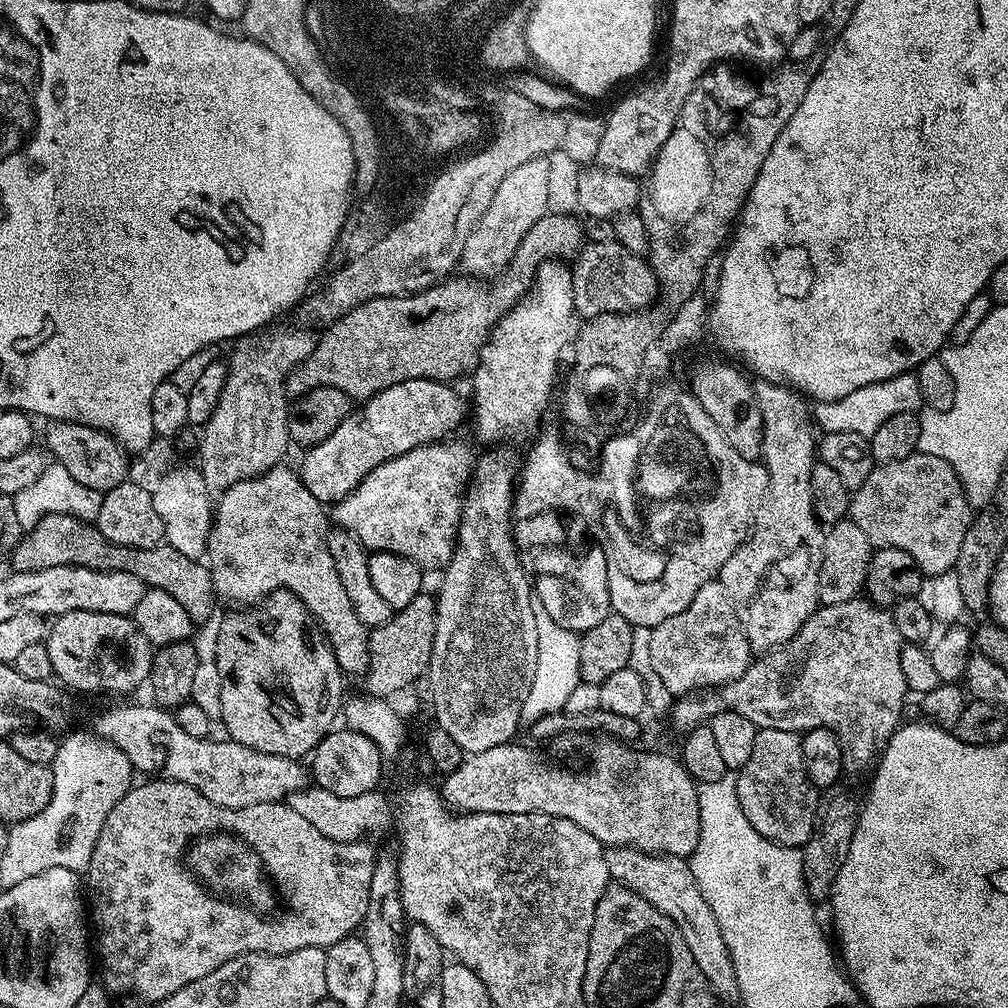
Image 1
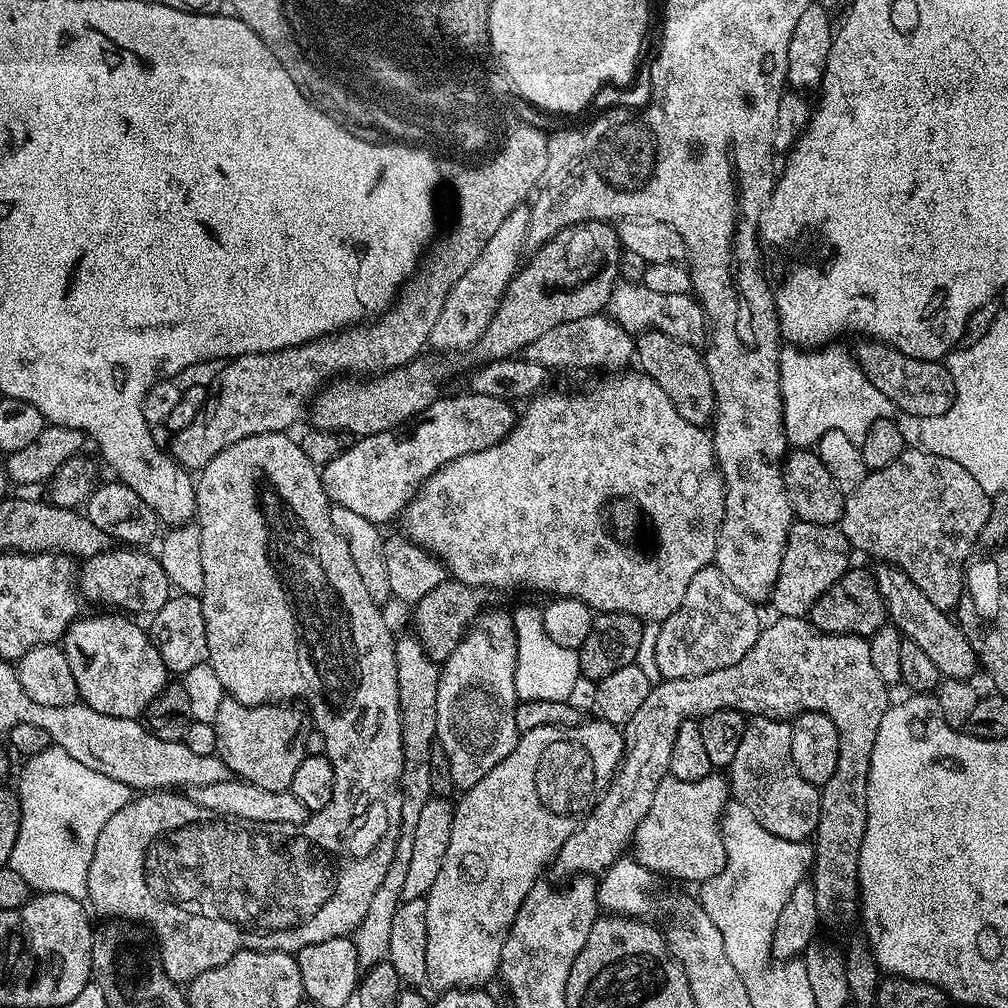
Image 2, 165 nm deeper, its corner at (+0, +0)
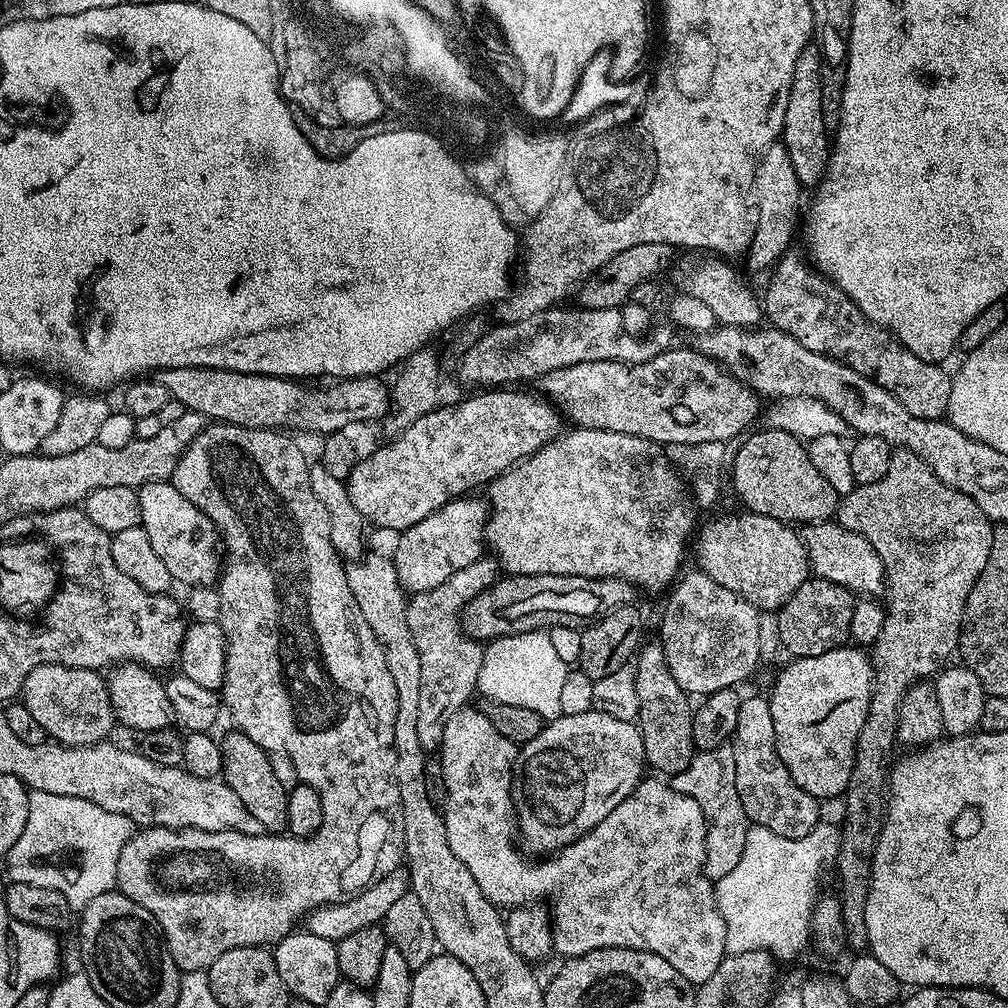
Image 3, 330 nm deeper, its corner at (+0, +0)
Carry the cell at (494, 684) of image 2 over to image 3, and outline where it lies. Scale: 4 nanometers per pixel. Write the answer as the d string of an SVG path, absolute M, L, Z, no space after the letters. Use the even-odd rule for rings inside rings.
M472 707L460 708L450 718L450 722L446 722L446 734L442 734L438 755L442 762L444 781L448 791L448 801L444 804L442 815L446 826L446 836L450 842L450 850L454 850L454 858L458 858L458 862L462 862L466 866L466 870L470 870L470 874L474 874L474 882L478 882L478 890L482 890L484 897L504 910L532 906L540 902L536 900L552 899L550 927L552 929L552 947L557 957L560 955L560 958L571 958L590 954L590 950L602 950L603 948L633 948L656 954L658 958L666 958L666 962L670 962L670 966L674 966L674 970L678 970L682 974L682 978L686 978L694 986L705 984L707 980L714 978L718 966L726 955L726 922L718 910L714 881L704 873L704 843L708 827L704 821L702 806L698 806L698 802L694 802L694 798L674 790L667 779L652 778L656 780L648 780L649 778L644 778L617 808L610 810L610 814L606 814L606 818L602 818L602 822L598 822L598 826L590 829L585 836L561 848L555 854L548 854L543 858L529 858L518 847L518 825L514 811L514 769L518 764L518 745L495 729L484 710Z

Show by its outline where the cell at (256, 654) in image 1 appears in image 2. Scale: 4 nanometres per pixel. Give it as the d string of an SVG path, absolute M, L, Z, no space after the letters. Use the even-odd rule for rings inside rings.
M226 698L218 706L216 719L216 750L220 761L233 777L248 780L262 790L291 789L294 774L304 761L304 720L296 706L285 706L280 702L259 704L251 708L237 700Z

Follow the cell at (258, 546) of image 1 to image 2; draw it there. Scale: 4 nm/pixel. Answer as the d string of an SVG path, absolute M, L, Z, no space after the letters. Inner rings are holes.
M267 432L266 434L258 434L250 438L242 438L242 442L234 442L234 446L226 446L226 450L214 454L214 458L210 458L208 465L205 468L199 469L198 475L195 477L196 515L194 520L195 523L200 525L200 537L202 538L202 578L204 579L204 588L200 592L199 597L202 614L206 622L207 663L214 666L214 674L218 674L225 693L231 699L237 700L239 704L257 708L259 704L267 704L269 702L300 702L296 700L305 700L308 703L308 708L312 711L312 720L316 723L316 728L320 731L320 736L324 739L325 746L328 748L340 748L336 753L331 753L330 756L332 769L334 770L334 794L330 798L328 805L321 812L309 815L305 824L279 824L278 822L250 822L246 818L223 816L214 810L206 810L202 806L198 806L193 800L189 800L187 795L181 794L176 790L148 790L129 800L126 806L122 806L122 810L118 810L113 814L110 822L106 822L106 826L102 826L102 832L98 834L98 842L94 846L94 858L90 858L87 903L89 905L92 903L104 915L104 918L130 920L147 926L154 937L155 943L158 945L160 961L166 970L166 974L175 984L181 986L187 985L194 978L198 978L198 974L206 974L206 970L214 970L214 966L222 966L230 958L234 958L234 954L239 952L291 952L295 954L302 951L306 946L314 946L314 942L326 942L326 938L338 938L339 936L348 936L355 933L357 926L362 922L362 918L366 918L366 910L370 910L370 901L374 899L374 893L377 892L378 886L382 886L382 878L386 878L386 870L390 868L390 862L394 858L396 842L400 837L400 823L402 822L402 794L400 793L400 779L402 778L402 722L400 721L400 703L398 702L396 640L394 635L392 636L391 630L388 629L388 624L384 621L383 614L380 613L383 612L381 605L375 604L370 598L370 594L366 594L362 577L359 576L358 570L354 566L354 558L350 558L350 546L346 546L342 534L336 529L334 522L330 518L328 513L330 501L320 481L321 469L317 465L312 464L310 458L306 458L306 454L300 448L299 443L295 439L291 440L290 437L291 435L282 432Z

